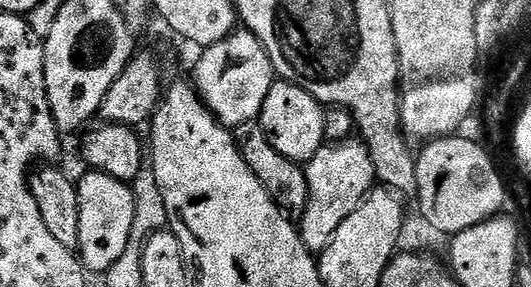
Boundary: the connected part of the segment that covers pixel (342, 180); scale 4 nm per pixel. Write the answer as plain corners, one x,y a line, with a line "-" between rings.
351,138
349,140
339,140
337,142
327,142
322,145
322,149
306,161
304,165
306,177
308,178
308,206
304,214
300,217
300,231
302,241
309,252
321,254
332,242
332,234
340,230
340,222
360,206
360,202
375,187
376,177
374,174
374,160
370,156
370,148
361,139

